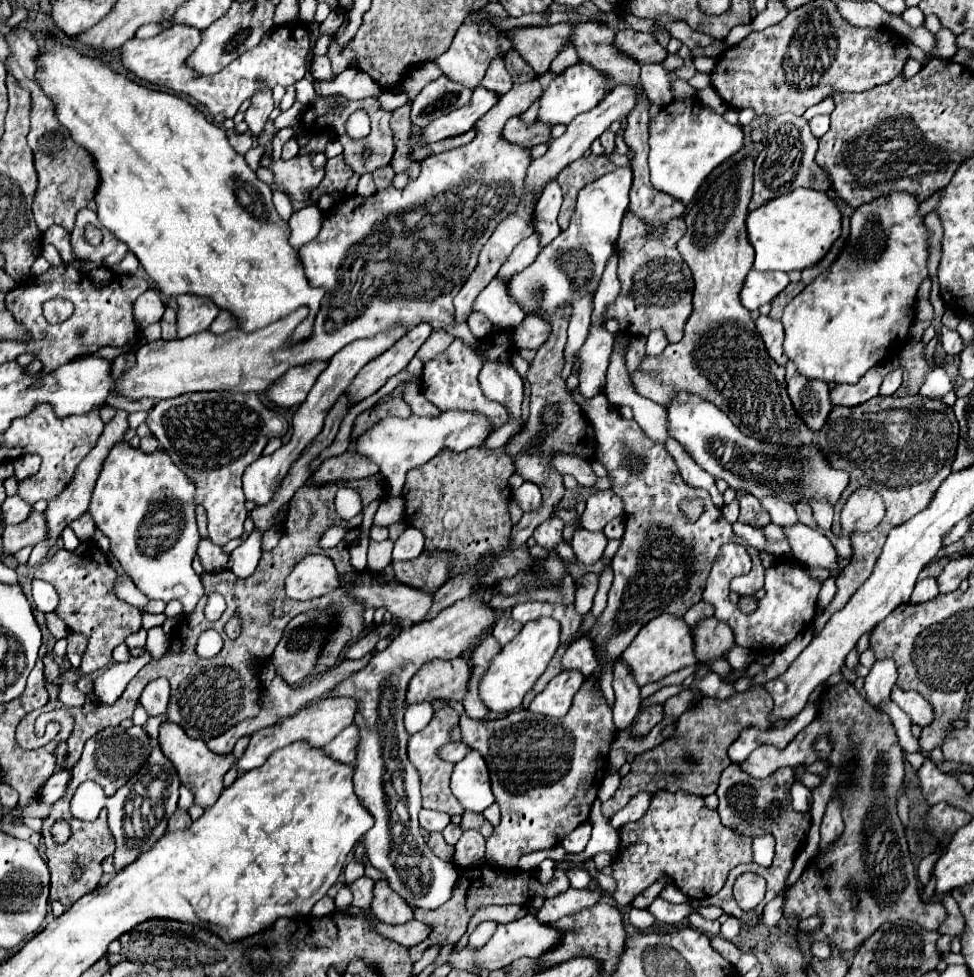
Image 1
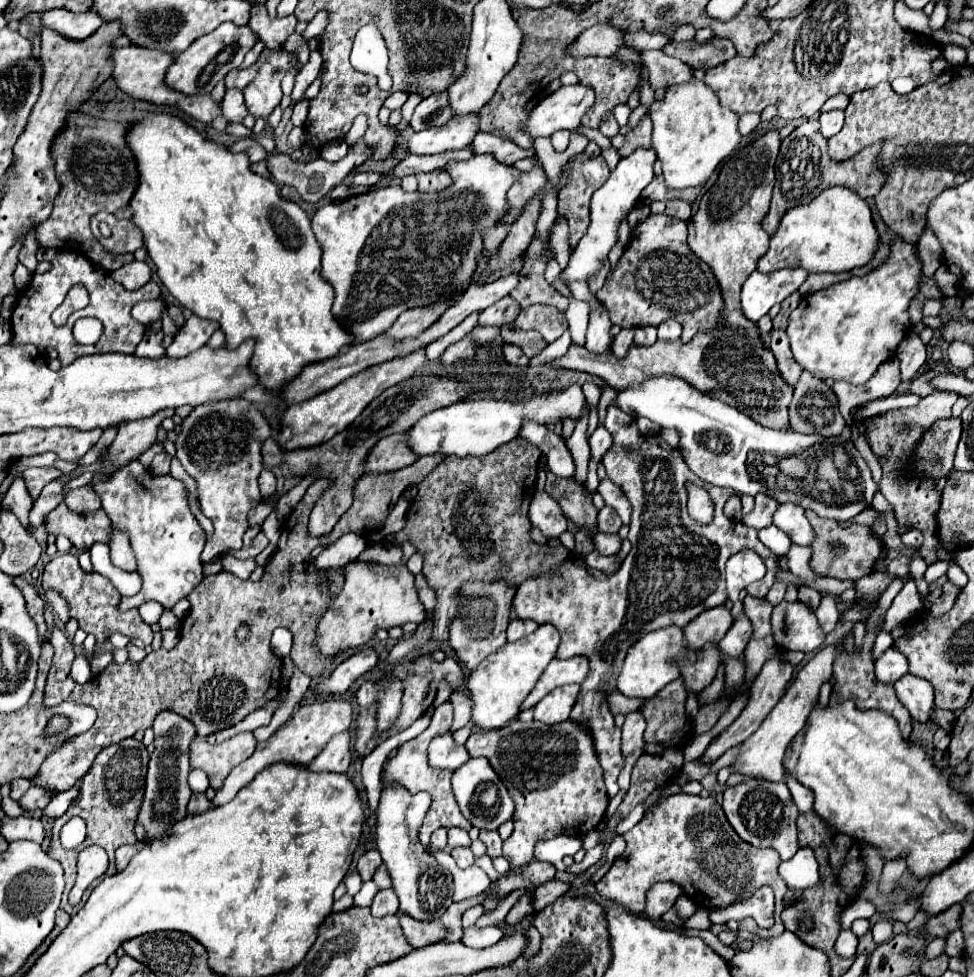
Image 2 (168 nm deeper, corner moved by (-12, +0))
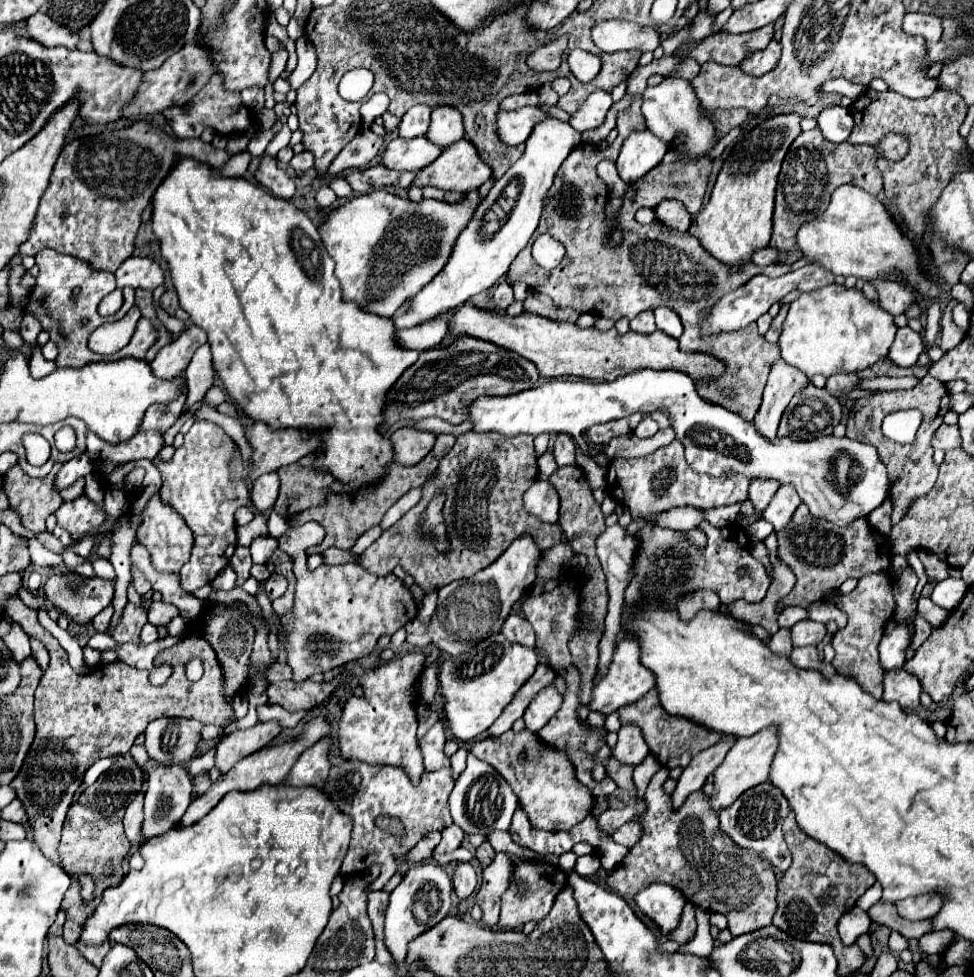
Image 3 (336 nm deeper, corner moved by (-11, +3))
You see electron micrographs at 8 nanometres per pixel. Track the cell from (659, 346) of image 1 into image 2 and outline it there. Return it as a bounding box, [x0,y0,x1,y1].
[658,318,682,340]

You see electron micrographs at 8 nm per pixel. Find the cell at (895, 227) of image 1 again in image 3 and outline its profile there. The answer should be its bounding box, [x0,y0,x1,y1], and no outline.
[779,283,897,377]

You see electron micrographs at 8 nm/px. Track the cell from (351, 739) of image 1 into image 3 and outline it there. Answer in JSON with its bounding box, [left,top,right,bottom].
[285,737,331,787]

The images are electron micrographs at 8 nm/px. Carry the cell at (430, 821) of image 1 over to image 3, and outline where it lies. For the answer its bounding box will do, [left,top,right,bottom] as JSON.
[403,831,441,863]

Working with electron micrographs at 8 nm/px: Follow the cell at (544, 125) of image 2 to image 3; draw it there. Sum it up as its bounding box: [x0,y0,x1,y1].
[497,107,549,145]

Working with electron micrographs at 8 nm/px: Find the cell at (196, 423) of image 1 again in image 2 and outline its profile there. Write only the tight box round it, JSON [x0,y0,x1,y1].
[176,400,272,564]

